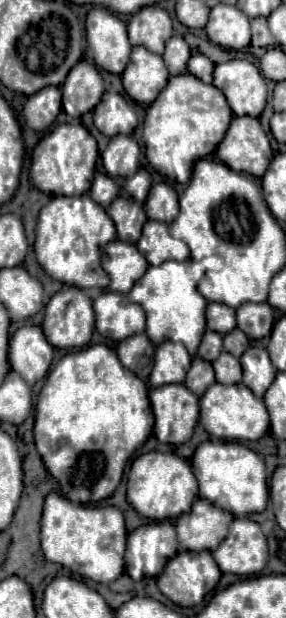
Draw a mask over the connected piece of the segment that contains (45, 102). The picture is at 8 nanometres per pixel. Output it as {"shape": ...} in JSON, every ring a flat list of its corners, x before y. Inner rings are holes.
{"shape":[[46,87,30,95,24,105,26,125,34,131,46,131,60,113,60,97,62,93,58,87]]}

